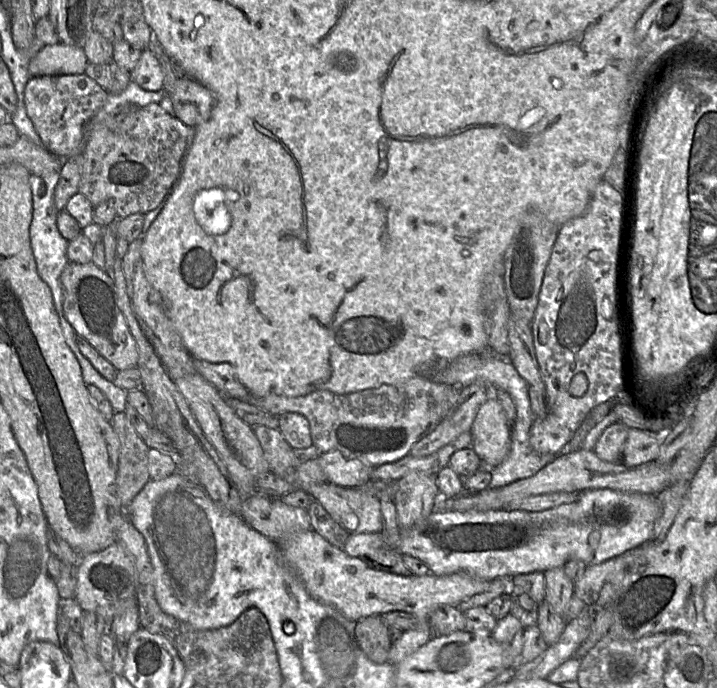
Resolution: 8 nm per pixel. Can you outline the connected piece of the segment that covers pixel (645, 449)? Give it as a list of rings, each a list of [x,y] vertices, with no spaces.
[[[630,428],[624,444],[621,463],[633,468],[656,460],[664,433]]]

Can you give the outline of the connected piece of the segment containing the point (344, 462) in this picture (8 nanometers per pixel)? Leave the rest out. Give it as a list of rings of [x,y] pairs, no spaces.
[[[334,450],[321,453],[317,458],[325,474],[325,481],[343,487],[360,487],[371,481],[374,467],[367,466],[358,459],[344,456]]]

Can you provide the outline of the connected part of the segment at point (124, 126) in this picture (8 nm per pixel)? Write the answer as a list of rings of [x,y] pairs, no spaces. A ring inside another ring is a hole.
[[[159,103],[135,109],[122,109],[115,116],[102,116],[102,112],[98,112],[85,128],[83,165],[78,193],[84,195],[93,208],[105,200],[112,200],[117,218],[135,213],[146,214],[166,199],[177,182],[183,157],[188,149],[188,138],[190,138],[190,127],[175,115],[167,113]]]

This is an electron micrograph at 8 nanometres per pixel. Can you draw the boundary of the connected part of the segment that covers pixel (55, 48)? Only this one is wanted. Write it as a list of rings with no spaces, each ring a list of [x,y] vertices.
[[[58,43],[40,49],[28,69],[31,77],[83,74],[87,63],[84,48]]]

